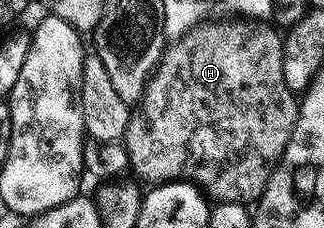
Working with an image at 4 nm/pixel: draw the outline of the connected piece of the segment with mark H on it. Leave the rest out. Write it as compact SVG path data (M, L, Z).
M227 20L227 28L215 28L215 44L209 40L203 44L203 52L199 52L197 44L179 44L174 41L170 45L170 50L161 58L161 63L157 66L154 74L148 75L144 83L145 95L141 98L138 106L132 107L129 123L125 128L123 145L126 155L129 157L131 170L138 174L143 181L148 184L164 184L166 182L176 182L178 180L188 180L196 184L210 199L218 203L240 202L242 204L253 204L260 199L265 186L269 182L270 176L277 168L277 163L285 154L285 149L289 143L289 137L293 134L293 129L297 123L297 111L299 109L298 95L289 87L287 80L283 76L283 38L276 25L265 20Z

